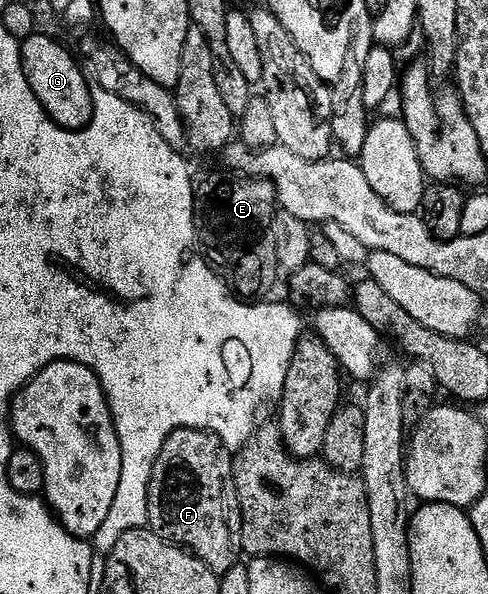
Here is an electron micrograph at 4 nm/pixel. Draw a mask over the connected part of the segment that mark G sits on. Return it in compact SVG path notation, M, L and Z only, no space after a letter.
M37 31L32 37L21 42L19 50L25 79L29 79L33 95L37 95L41 107L51 116L53 123L57 123L63 129L88 128L95 114L93 85L76 54L74 57L61 42L46 37L43 31Z

